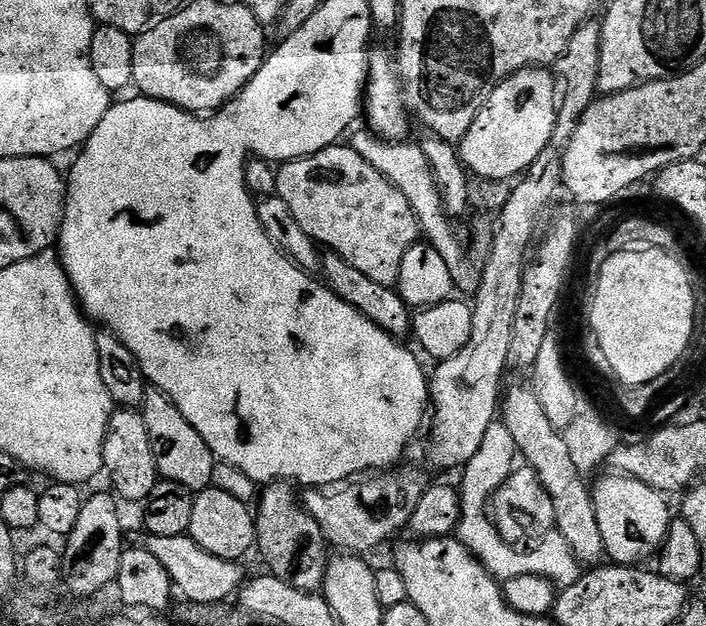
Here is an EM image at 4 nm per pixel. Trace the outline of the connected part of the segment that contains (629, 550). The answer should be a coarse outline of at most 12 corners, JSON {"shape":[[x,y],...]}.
{"shape":[[633,476],[594,484],[609,561],[639,565],[668,533],[663,495]]}

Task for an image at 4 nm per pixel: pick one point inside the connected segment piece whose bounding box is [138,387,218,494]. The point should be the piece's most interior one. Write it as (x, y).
(181, 455)

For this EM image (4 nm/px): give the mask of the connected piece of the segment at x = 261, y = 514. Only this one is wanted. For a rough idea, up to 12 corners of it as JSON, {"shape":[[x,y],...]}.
{"shape":[[288,482],[267,485],[254,515],[271,575],[320,592],[330,545]]}

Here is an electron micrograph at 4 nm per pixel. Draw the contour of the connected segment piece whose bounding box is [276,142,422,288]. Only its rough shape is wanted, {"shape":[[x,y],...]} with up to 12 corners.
{"shape":[[337,142],[276,168],[321,249],[393,287],[420,223]]}

